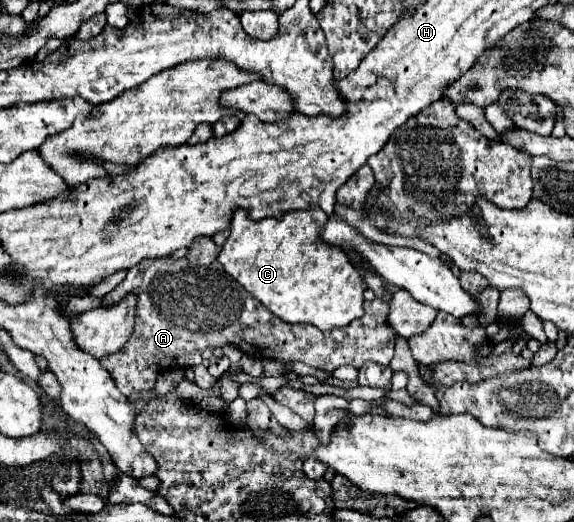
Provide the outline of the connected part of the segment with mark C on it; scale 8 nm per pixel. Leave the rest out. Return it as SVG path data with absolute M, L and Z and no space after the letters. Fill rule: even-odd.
M314 205L308 211L288 211L280 219L268 217L260 221L252 221L246 211L234 211L230 237L222 245L218 261L222 263L224 271L232 275L250 295L254 295L266 309L270 309L276 317L288 323L312 323L320 331L332 331L336 327L346 327L354 319L362 317L362 303L364 303L364 277L362 273L350 263L348 255L334 245L322 241L322 229L326 223L326 213Z

